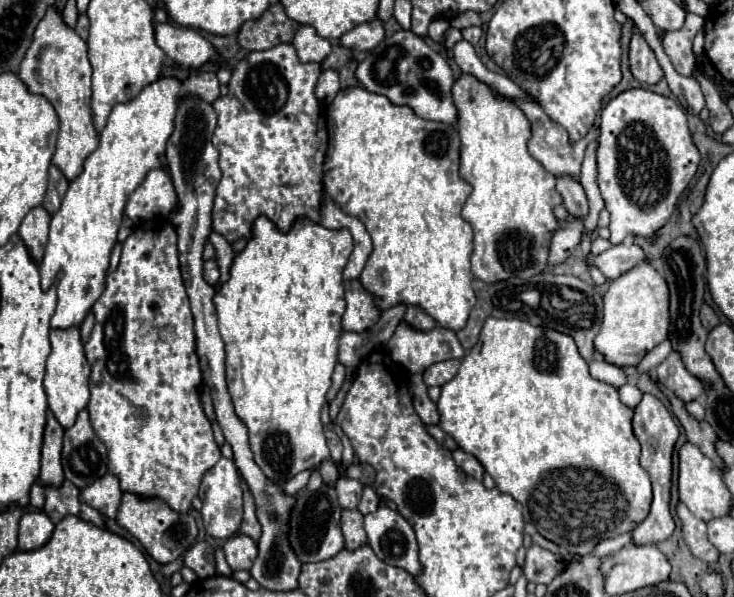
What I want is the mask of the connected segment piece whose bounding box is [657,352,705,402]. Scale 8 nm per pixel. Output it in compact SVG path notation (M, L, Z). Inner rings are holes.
M671 352L665 362L657 366L657 382L669 388L683 402L697 400L705 392L705 384L685 370L679 354L675 352Z

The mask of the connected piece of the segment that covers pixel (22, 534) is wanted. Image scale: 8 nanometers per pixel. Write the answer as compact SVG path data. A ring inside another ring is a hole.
M23 512L19 520L19 550L37 550L49 542L55 524L43 512Z

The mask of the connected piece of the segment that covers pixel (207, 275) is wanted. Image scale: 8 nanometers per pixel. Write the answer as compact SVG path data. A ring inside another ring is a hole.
M207 260L205 262L205 266L203 266L203 278L211 286L219 280L219 268L217 268L217 262L215 260Z

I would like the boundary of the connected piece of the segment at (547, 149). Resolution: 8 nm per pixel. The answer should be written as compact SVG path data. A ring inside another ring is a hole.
M507 98L507 100L511 100L513 104L517 104L517 106L523 110L523 114L527 116L529 124L531 124L531 138L529 138L529 144L527 144L527 146L529 146L529 154L531 154L531 156L533 156L533 158L535 158L547 172L551 172L551 174L555 174L555 176L571 174L571 176L579 178L579 170L581 170L581 162L583 162L583 154L585 154L585 146L592 140L598 138L600 133L599 128L591 128L583 140L579 140L575 146L569 146L567 132L565 132L561 126L553 124L553 122L547 118L547 114L541 110L539 104L529 102L529 100L519 100L519 98ZM551 132L553 132L553 138L549 138Z

